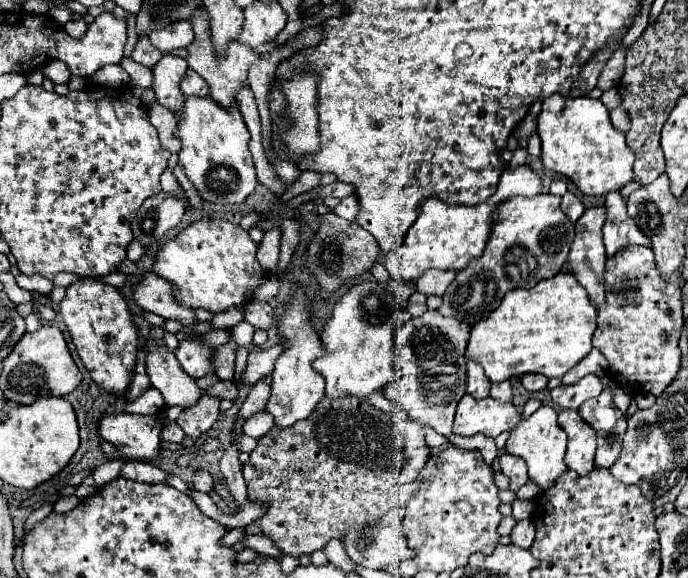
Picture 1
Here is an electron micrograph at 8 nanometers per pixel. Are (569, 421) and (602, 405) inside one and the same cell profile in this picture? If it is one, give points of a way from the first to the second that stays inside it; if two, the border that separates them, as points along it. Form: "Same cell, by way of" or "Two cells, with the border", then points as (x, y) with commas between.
Two cells, with the border (577, 409), (578, 415), (581, 416), (581, 418), (596, 432), (596, 454), (594, 459), (594, 469)

